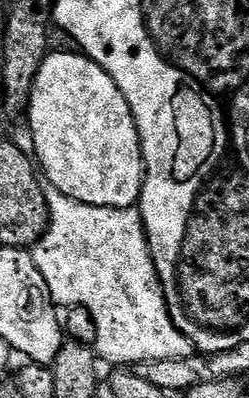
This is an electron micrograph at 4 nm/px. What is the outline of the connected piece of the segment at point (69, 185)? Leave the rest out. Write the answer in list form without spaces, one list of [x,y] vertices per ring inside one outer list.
[[[49,52],[36,76],[32,96],[26,106],[27,124],[32,130],[36,148],[35,160],[47,184],[78,203],[111,209],[133,208],[140,200],[145,171],[144,148],[140,145],[136,120],[111,75],[98,63],[76,53]]]

